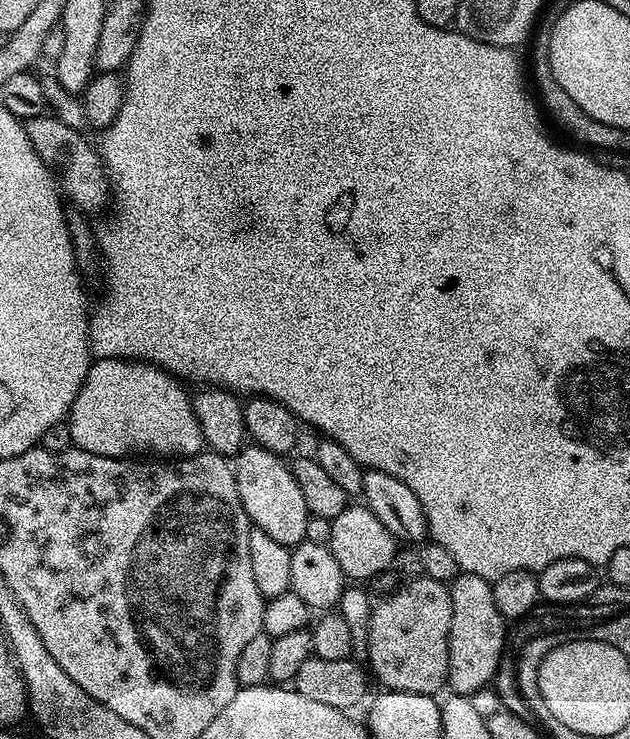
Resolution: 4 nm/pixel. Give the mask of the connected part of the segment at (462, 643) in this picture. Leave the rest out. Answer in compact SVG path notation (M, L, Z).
M461 572L459 578L452 581L448 593L452 603L452 617L448 639L446 684L455 695L472 696L475 692L487 689L495 681L500 659L506 651L504 644L506 621L500 615L498 606L494 606L492 584L486 578L478 578L478 574Z

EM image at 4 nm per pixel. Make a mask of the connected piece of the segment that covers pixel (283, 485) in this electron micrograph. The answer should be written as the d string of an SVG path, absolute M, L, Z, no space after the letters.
M245 446L238 453L239 460L240 465L237 463L234 468L238 498L249 521L270 538L274 538L276 544L295 546L304 543L306 522L310 513L306 506L306 498L285 457L275 456L268 448Z

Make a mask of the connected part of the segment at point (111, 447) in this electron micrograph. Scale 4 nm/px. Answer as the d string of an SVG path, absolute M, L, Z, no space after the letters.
M97 359L88 367L82 386L72 400L66 423L75 447L95 456L117 458L187 458L205 447L200 423L192 409L192 396L175 376L142 360Z

